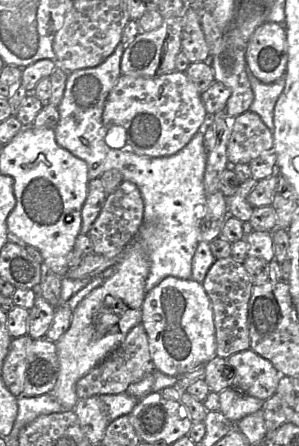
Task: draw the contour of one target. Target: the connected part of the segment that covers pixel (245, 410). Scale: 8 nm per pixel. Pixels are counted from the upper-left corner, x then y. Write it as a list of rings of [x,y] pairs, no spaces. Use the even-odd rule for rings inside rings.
[[[230,386],[219,393],[219,411],[232,423],[236,424],[245,416],[259,411],[263,401],[249,396]]]

